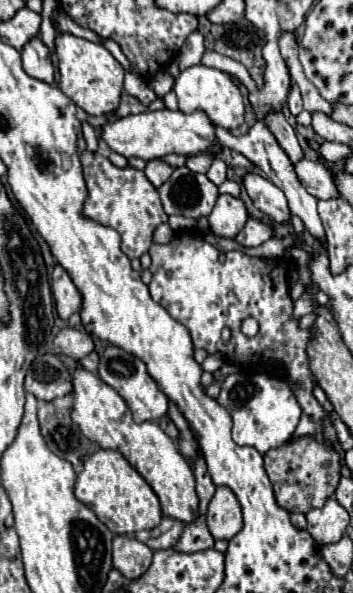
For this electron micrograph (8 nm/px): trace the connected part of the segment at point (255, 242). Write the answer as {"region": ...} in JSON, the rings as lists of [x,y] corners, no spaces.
{"region":[[[248,218],[242,232],[236,236],[236,242],[240,242],[242,246],[260,246],[270,238],[272,238],[272,228],[270,226],[262,224],[256,218]]]}

